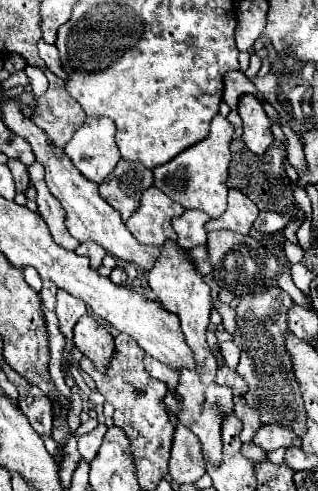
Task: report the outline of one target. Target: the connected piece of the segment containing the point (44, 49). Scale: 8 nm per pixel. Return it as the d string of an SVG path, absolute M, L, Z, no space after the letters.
M41 39L41 41L39 41L39 55L41 55L41 59L45 61L45 65L47 65L47 69L49 69L51 73L55 73L55 75L61 77L61 79L67 79L67 73L65 73L63 67L61 67L59 53L57 53L57 47L55 47L55 45L49 45L49 43L45 43L45 41Z

